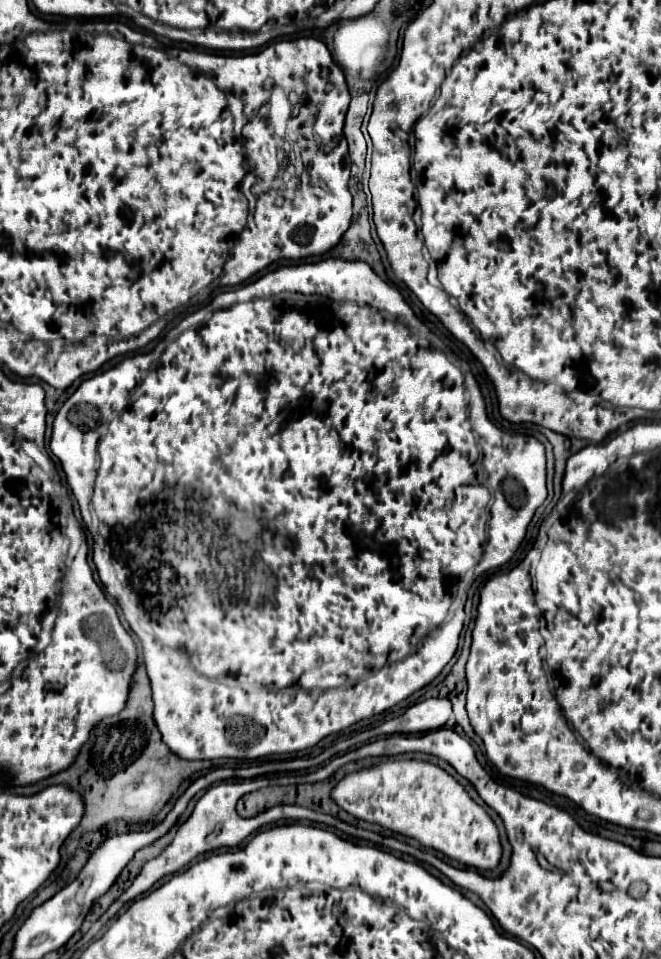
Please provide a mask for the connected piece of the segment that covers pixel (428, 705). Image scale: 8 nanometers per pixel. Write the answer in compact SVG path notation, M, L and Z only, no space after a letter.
M426 699L410 707L402 717L392 719L378 727L378 735L392 733L426 733L446 725L450 719L452 705L448 699Z

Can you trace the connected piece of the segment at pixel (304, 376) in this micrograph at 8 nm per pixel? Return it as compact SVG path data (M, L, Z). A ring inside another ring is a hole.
M327 258L326 261L320 261L320 263L278 267L276 271L266 273L260 279L256 279L256 281L252 281L252 283L236 289L236 291L220 293L208 307L188 315L178 325L178 329L172 331L174 335L170 333L164 339L164 345L160 341L158 347L152 353L128 357L128 359L120 361L118 365L114 365L108 371L102 371L102 373L92 375L90 379L84 379L80 383L80 387L66 399L66 403L56 413L54 427L52 427L52 439L50 439L50 449L52 449L52 453L62 463L62 469L66 473L66 481L68 481L76 501L80 503L80 511L82 511L82 515L86 519L84 523L86 525L92 523L92 521L88 521L90 519L90 507L96 513L98 525L92 525L92 529L88 527L88 531L94 537L94 557L92 559L94 559L98 577L104 583L106 591L120 603L126 621L130 621L130 629L142 641L144 665L146 665L146 673L148 673L148 677L152 681L154 719L156 719L156 725L158 725L158 729L162 733L162 739L168 745L168 749L172 753L176 753L178 757L190 761L212 760L218 759L218 757L234 757L234 759L253 761L270 755L303 751L308 749L308 747L314 747L326 735L338 733L338 731L354 725L360 719L368 719L368 717L372 717L376 713L382 713L382 711L394 707L396 703L404 701L414 691L422 689L424 685L428 685L430 681L434 681L440 675L440 671L446 667L446 663L452 659L452 655L454 655L454 651L458 647L460 633L464 626L465 612L463 609L467 600L468 590L472 581L479 576L476 575L476 569L472 569L472 567L476 567L480 563L484 553L510 553L510 559L512 559L512 555L516 553L516 549L520 547L520 543L526 537L524 535L524 527L528 529L528 525L530 525L530 521L534 517L536 507L540 507L544 503L544 499L546 499L546 457L544 457L544 445L536 437L530 437L530 435L510 435L510 433L504 433L502 429L498 429L496 425L490 423L490 419L486 415L486 403L484 403L480 385L471 372L469 364L459 357L454 357L454 361L449 361L446 353L434 349L428 343L428 339L426 339L426 333L429 330L426 324L414 315L414 311L406 305L402 295L394 287L386 285L374 273L374 269L368 263L364 263L364 261ZM94 445L96 445L96 453L100 457L108 455L108 457L102 457L106 461L100 461L98 467L96 467L98 479L94 479ZM142 513L144 513L144 517L148 521L148 523L144 523L148 527L146 529L148 549L142 549L144 529L142 529L142 533L138 533L138 527L142 527ZM114 563L120 563L120 565L124 565L128 569L126 583L116 579ZM178 623L180 623L180 657L178 657Z

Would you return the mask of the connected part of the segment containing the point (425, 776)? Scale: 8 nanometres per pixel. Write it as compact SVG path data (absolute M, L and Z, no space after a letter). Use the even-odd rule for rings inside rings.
M382 761L356 773L348 773L336 783L330 795L340 809L356 819L412 837L420 845L442 851L464 865L492 869L500 861L502 847L490 815L470 799L466 789L450 773L430 761Z

